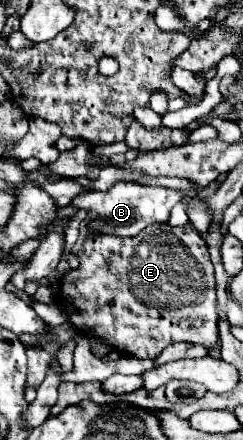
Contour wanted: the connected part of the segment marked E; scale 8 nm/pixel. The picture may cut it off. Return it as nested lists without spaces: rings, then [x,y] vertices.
[[[193,225],[145,229],[135,237],[87,237],[79,251],[79,267],[61,277],[57,303],[79,333],[103,339],[111,349],[137,359],[155,359],[167,345],[187,341],[205,349],[219,347],[217,311],[215,311],[215,273],[207,243]]]

